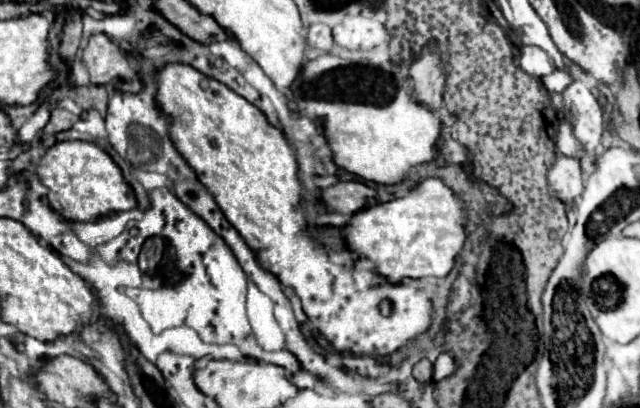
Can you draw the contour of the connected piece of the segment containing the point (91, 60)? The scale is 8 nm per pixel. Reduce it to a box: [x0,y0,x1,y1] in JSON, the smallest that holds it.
[82,35,142,93]

